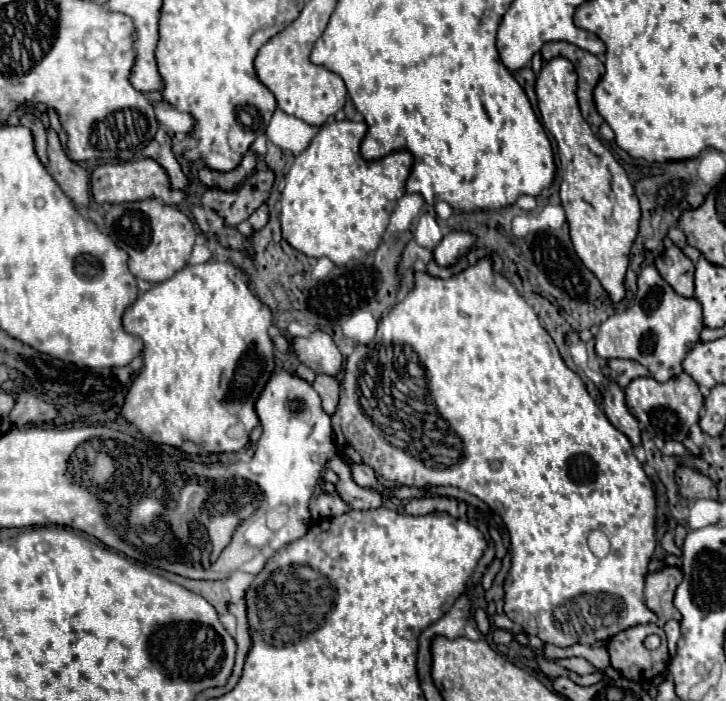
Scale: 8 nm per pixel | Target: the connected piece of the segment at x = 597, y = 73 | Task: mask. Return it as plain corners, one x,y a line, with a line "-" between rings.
548,42
542,46
542,60
550,60
556,56
564,56
574,64
576,74
578,74
576,96
578,96
582,116
596,130
604,120
596,112
592,90
594,90
596,82
600,80
600,76
603,76
605,72
604,64
594,54
580,50
578,46
572,46
568,42

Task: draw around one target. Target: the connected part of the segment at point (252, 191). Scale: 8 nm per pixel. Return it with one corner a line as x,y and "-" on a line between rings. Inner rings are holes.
270,168
256,170
248,176
236,190
206,190
202,196
202,206
218,212
228,226
238,226
248,220
254,210
258,210
270,196
274,184
274,172

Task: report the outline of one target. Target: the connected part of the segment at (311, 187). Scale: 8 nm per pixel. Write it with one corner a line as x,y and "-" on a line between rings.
352,120
324,124
310,146
294,158
286,174
286,186
280,196
282,236
306,256
326,256
338,266
364,258
378,248
396,200
406,194
412,154
396,150
380,160
364,160
360,142
367,128
364,122

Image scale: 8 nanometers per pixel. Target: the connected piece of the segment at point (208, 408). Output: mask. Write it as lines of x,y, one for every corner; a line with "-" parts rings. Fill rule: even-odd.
204,262
204,264
198,264
198,266
186,266
174,278
170,278
170,280
166,280
162,284
156,284
148,292
138,296
138,300
124,312
124,318
122,318
124,330
128,334
132,334
132,336
142,338
142,342
144,342
144,350
142,350
144,366
136,374
136,378
132,380
130,388
126,392
126,398
124,398
120,414
128,422
132,422
144,434
144,438
148,438
150,442
154,442
154,444
168,444
172,448
178,448
178,450
186,452
186,454
198,454
198,456
226,454
226,452
242,450
248,444
250,432
260,424
260,420
258,420
258,416
254,412
254,402
260,396
260,392
262,392
264,384
268,382
270,374
276,370
274,346
272,346
272,340
268,336
268,326
272,324
272,312
270,312
270,308
266,304
262,304
252,294
252,290
248,288
246,280
242,280
238,276
238,272
240,270
234,268
230,262

